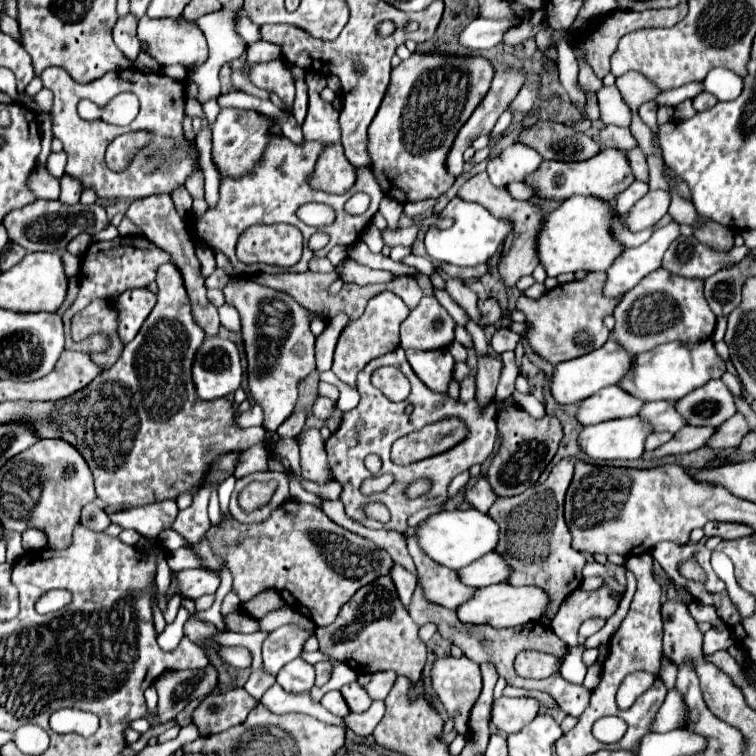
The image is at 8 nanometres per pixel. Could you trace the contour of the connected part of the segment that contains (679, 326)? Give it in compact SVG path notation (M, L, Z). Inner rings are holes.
M658 268L646 276L636 288L626 292L618 308L614 310L616 328L612 338L622 344L630 354L648 352L666 342L702 342L708 340L716 326L716 316L704 298L704 280L686 280L684 276L672 276L664 268Z

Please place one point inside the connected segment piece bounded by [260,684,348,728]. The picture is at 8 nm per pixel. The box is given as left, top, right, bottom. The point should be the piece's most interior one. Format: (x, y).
(275, 699)

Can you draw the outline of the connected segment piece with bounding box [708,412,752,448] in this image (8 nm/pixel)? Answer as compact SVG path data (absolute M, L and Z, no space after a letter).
M736 412L730 420L726 420L726 424L718 426L718 430L710 438L708 446L710 448L736 448L736 446L740 446L742 438L750 432L752 432L752 428L748 426L746 416Z

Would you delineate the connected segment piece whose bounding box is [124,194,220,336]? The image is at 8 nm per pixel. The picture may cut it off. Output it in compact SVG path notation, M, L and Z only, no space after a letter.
M152 194L152 196L146 196L146 198L140 198L140 200L134 200L130 204L130 208L126 210L124 214L128 220L132 220L140 232L148 238L148 240L154 240L154 244L162 246L166 252L172 252L172 262L180 268L182 272L182 278L184 278L184 284L186 284L186 290L188 290L188 296L190 296L190 302L192 302L192 312L194 312L194 318L196 322L200 324L200 328L208 334L208 336L216 336L218 334L218 328L220 328L220 320L218 320L218 310L214 304L210 304L210 300L206 298L206 280L202 276L202 270L200 270L200 262L194 254L194 242L192 242L192 236L186 232L186 224L180 220L176 208L174 208L174 202L170 198L170 194Z

